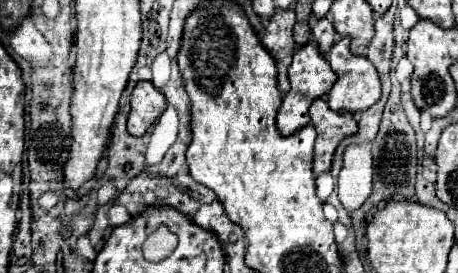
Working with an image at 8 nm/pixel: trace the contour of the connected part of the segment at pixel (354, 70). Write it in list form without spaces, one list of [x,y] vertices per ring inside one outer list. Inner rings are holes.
[[[341,38],[339,42],[333,44],[333,48],[327,54],[327,60],[329,60],[333,72],[339,76],[335,86],[331,88],[331,92],[327,96],[327,104],[329,104],[331,110],[357,112],[357,110],[369,108],[371,104],[375,104],[381,98],[381,82],[379,82],[375,66],[365,56],[353,54],[351,48],[349,48],[349,40],[347,38]]]

